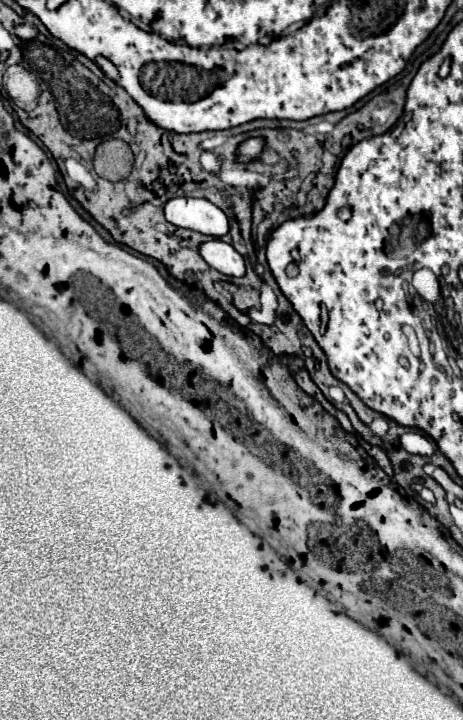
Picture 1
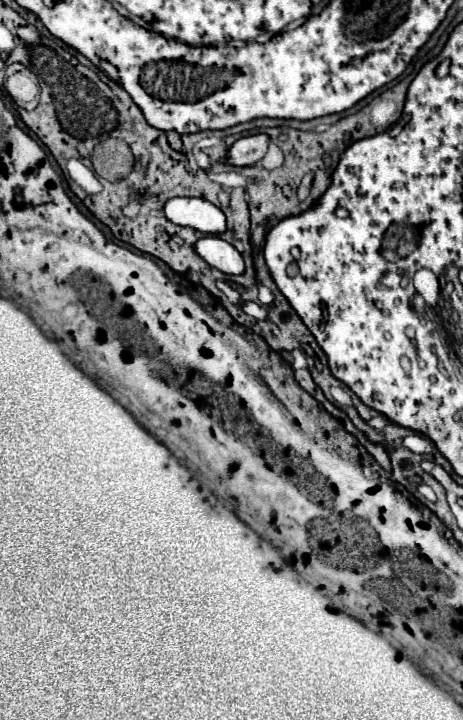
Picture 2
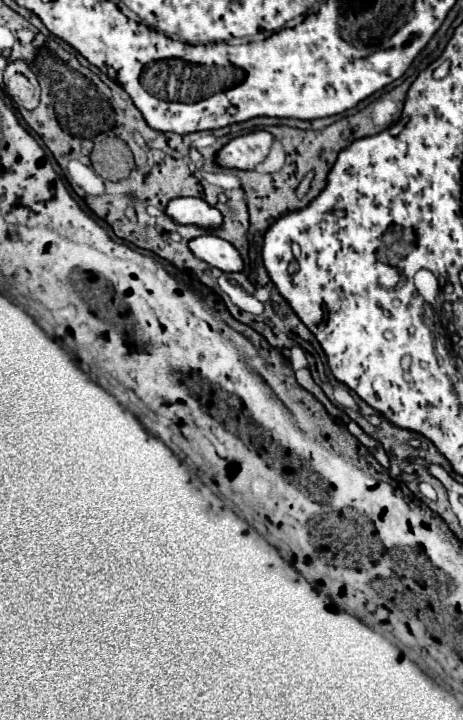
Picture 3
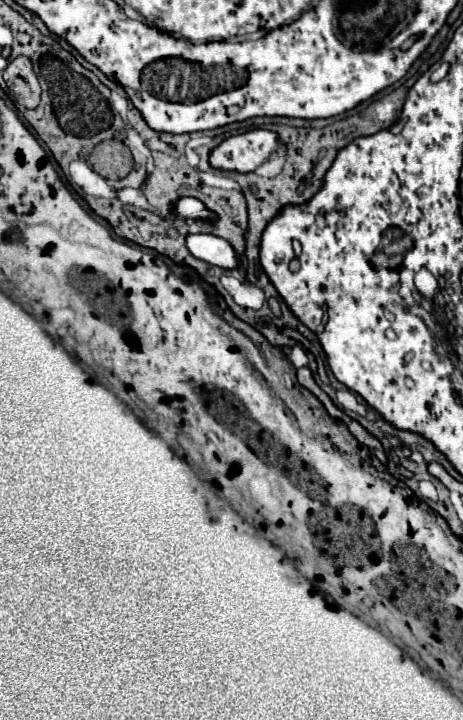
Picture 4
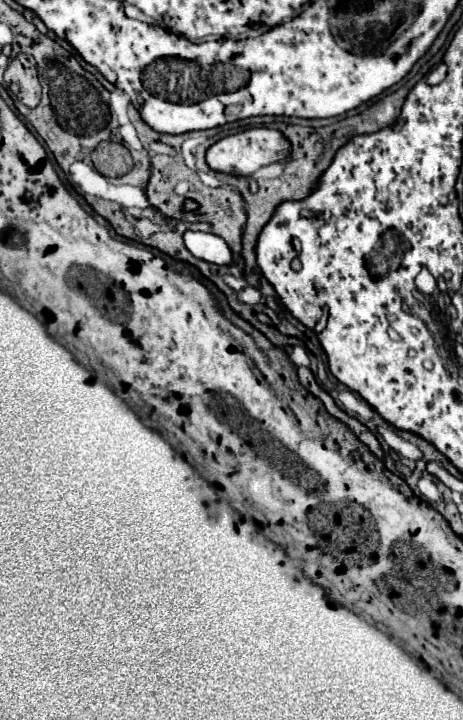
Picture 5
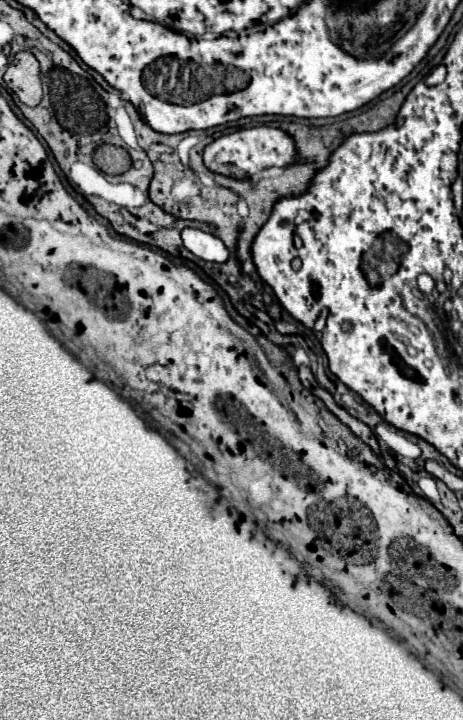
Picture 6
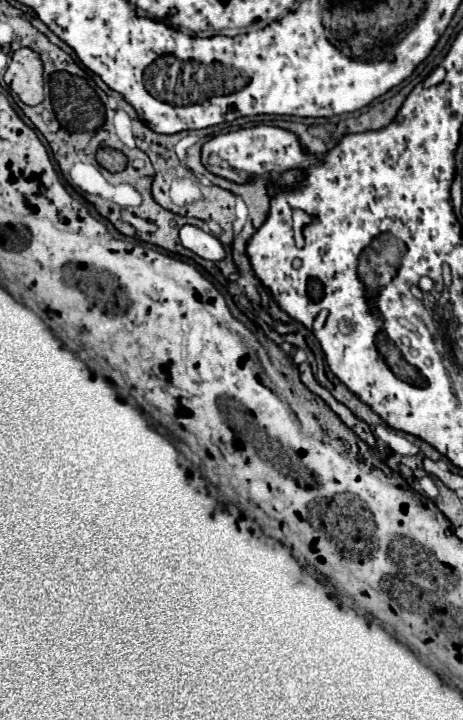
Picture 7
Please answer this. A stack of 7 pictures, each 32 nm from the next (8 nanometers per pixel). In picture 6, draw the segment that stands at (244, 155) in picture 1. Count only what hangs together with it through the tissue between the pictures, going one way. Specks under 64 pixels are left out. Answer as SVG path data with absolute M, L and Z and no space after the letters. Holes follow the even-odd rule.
M258 125L256 128L242 128L234 133L223 135L206 146L203 161L212 172L232 176L232 178L250 178L268 166L288 166L296 160L292 138L278 130L268 128L268 125Z

